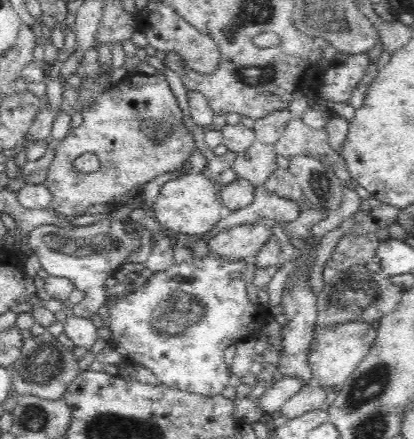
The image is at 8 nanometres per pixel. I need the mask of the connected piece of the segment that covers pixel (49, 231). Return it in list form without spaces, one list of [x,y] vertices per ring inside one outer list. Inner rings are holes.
[[[97,208],[97,212],[100,215],[99,220],[92,221],[91,224],[82,225],[82,226],[69,225],[69,227],[59,227],[57,223],[45,223],[30,231],[30,247],[32,251],[38,256],[38,259],[41,264],[41,268],[43,268],[48,273],[49,276],[64,277],[70,279],[71,282],[74,283],[74,286],[77,289],[80,289],[81,291],[85,291],[84,298],[78,304],[72,305],[73,314],[77,317],[91,318],[91,319],[93,315],[97,314],[97,310],[99,309],[99,307],[101,307],[106,301],[105,286],[103,286],[104,281],[107,281],[107,278],[111,277],[111,275],[116,272],[116,269],[119,269],[119,267],[124,263],[144,263],[145,261],[147,261],[152,250],[150,240],[153,234],[151,233],[151,231],[149,231],[149,229],[147,229],[147,227],[145,227],[145,225],[143,225],[143,223],[139,223],[139,221],[135,219],[131,219],[130,216],[127,216],[126,218],[122,218],[120,221],[114,219],[109,220],[108,218],[110,216],[111,211],[103,213],[103,212],[99,212]]]

